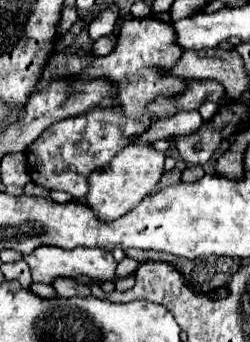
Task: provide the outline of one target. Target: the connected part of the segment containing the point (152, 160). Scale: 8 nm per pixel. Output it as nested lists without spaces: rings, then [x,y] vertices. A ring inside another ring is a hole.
[[[132,143],[124,147],[124,151],[118,151],[108,167],[94,171],[88,177],[90,191],[86,201],[90,207],[94,207],[94,213],[102,221],[112,221],[116,217],[122,217],[126,211],[136,207],[146,195],[150,195],[154,191],[154,185],[160,181],[162,173],[164,173],[164,153],[156,151],[152,143],[144,145]]]

